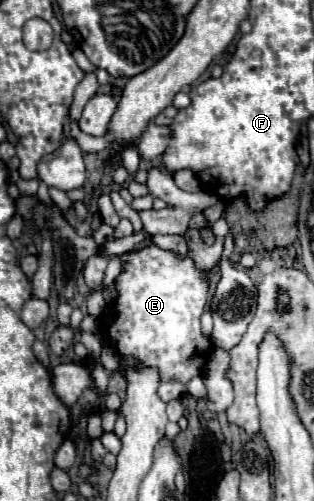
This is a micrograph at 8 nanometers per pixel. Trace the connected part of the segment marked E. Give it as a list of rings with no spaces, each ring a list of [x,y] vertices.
[[[155,242],[141,250],[125,252],[119,256],[119,260],[121,272],[115,278],[117,298],[113,306],[109,306],[111,312],[103,312],[103,318],[107,320],[107,324],[111,324],[113,330],[113,336],[109,336],[111,346],[121,358],[133,358],[139,368],[157,368],[161,382],[177,380],[181,384],[187,384],[191,378],[201,376],[201,368],[205,368],[207,356],[211,356],[213,348],[209,336],[203,334],[201,328],[201,314],[209,296],[209,272],[201,272],[189,254],[177,256],[175,252],[159,248]]]

